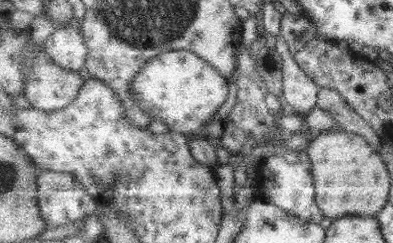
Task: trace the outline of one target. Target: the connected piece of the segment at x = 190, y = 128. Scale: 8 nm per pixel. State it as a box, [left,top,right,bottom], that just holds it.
[133,50,228,137]

